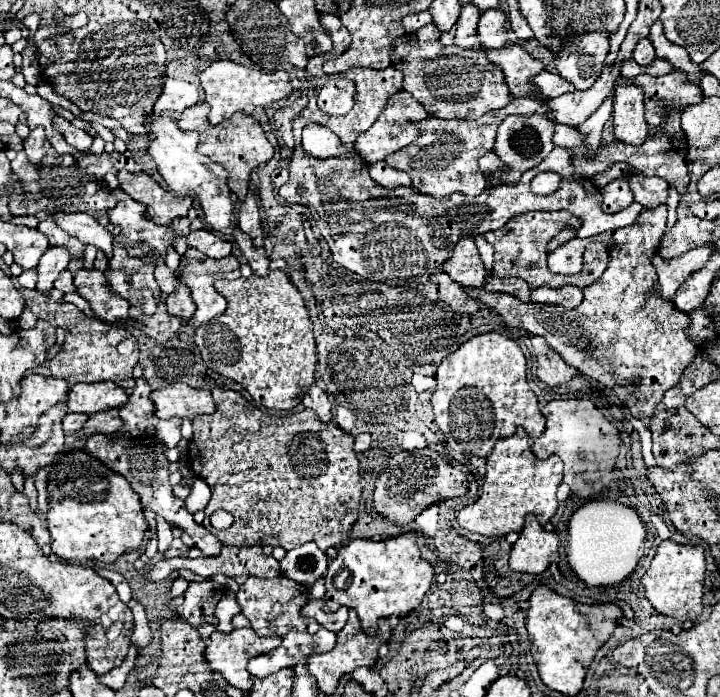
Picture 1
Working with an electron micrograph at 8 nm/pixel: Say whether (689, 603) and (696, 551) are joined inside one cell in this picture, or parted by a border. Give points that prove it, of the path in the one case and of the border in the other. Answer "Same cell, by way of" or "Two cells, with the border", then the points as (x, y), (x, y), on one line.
Same cell, by way of (693, 577)

